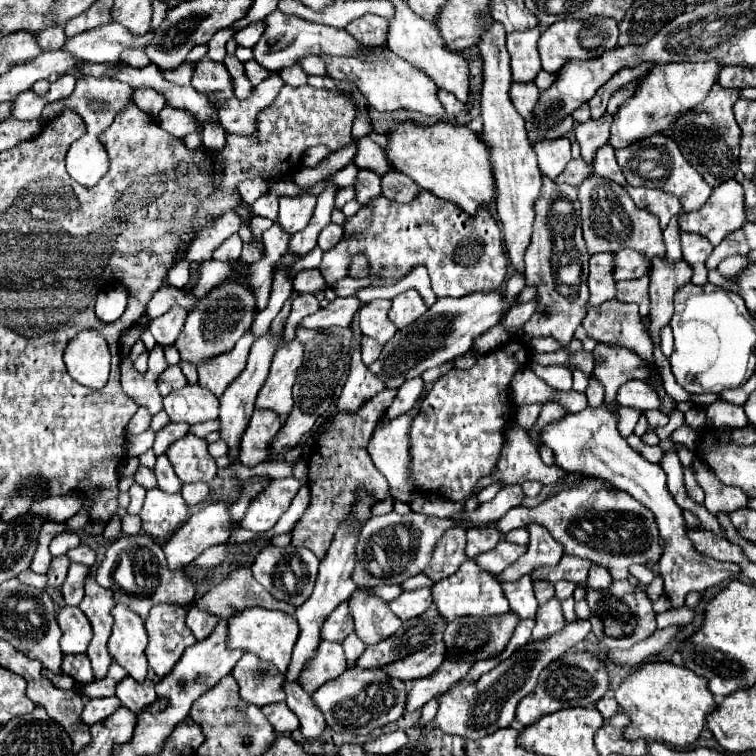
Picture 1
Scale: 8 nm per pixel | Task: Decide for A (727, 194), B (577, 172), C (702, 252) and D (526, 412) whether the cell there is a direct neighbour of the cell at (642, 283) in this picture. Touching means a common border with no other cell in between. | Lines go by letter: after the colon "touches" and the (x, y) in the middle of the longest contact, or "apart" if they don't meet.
A: apart
B: apart
C: apart
D: apart

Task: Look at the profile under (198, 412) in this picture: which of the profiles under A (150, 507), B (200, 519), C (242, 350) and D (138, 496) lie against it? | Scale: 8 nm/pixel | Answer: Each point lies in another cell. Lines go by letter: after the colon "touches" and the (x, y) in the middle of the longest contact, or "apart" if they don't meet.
A: apart
B: apart
C: touches (208, 389)
D: apart

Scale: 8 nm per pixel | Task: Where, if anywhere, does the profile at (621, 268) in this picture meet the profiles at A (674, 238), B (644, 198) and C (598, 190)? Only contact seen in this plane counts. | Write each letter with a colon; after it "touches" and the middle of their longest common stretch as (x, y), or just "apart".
A: apart
B: apart
C: touches (635, 249)

